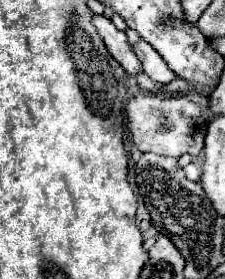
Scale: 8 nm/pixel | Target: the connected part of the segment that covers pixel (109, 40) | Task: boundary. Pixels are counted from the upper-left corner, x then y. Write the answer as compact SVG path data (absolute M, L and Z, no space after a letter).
M95 16L93 24L97 26L97 32L99 32L99 36L103 38L107 50L109 50L111 56L125 68L125 72L127 72L129 76L137 76L137 74L141 74L143 68L141 68L139 58L135 56L133 48L129 46L125 32L117 30L117 28L113 26L113 22L107 20L105 16Z

